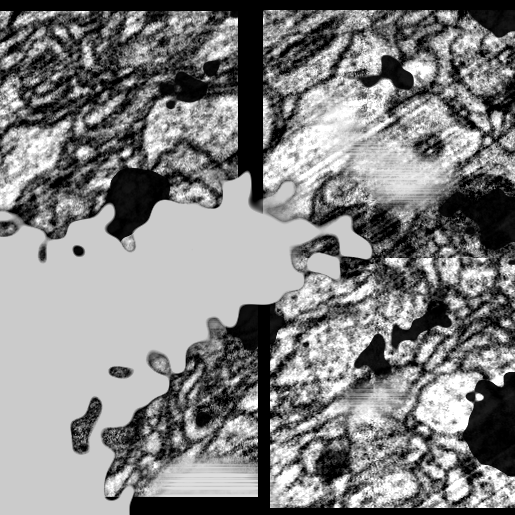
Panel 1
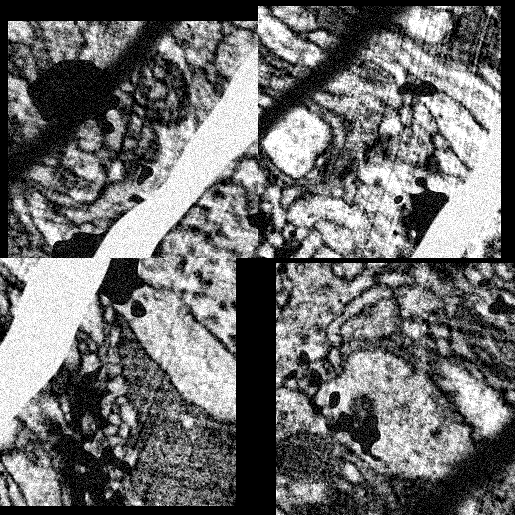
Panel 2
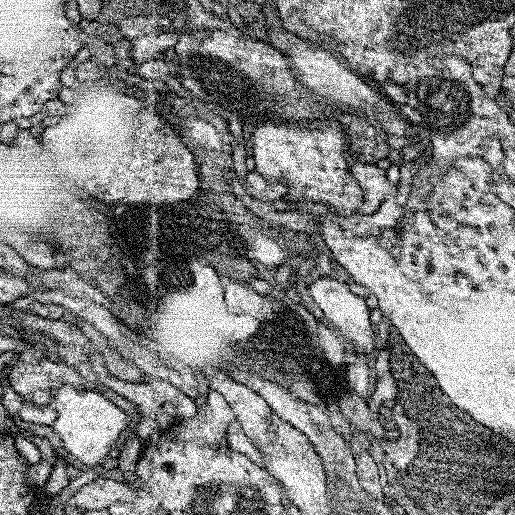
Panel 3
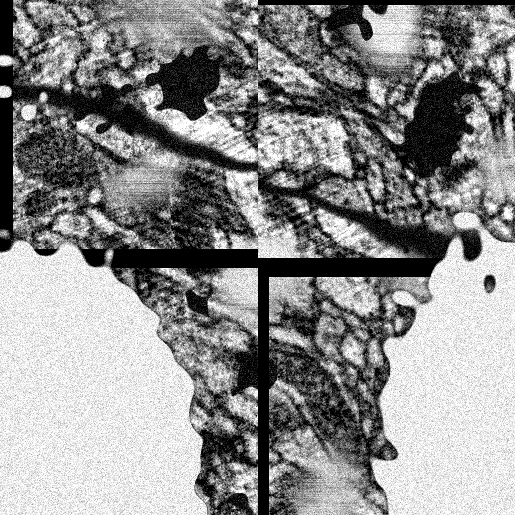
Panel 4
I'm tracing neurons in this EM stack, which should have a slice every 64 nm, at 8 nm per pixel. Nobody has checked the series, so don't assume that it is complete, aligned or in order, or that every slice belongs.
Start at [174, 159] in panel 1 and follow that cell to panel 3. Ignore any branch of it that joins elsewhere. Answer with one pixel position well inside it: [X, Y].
[259, 188]

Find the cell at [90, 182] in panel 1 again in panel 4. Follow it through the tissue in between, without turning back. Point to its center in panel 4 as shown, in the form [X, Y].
[377, 184]

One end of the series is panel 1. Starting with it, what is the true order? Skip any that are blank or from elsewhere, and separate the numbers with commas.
1, 4, 2, 3

